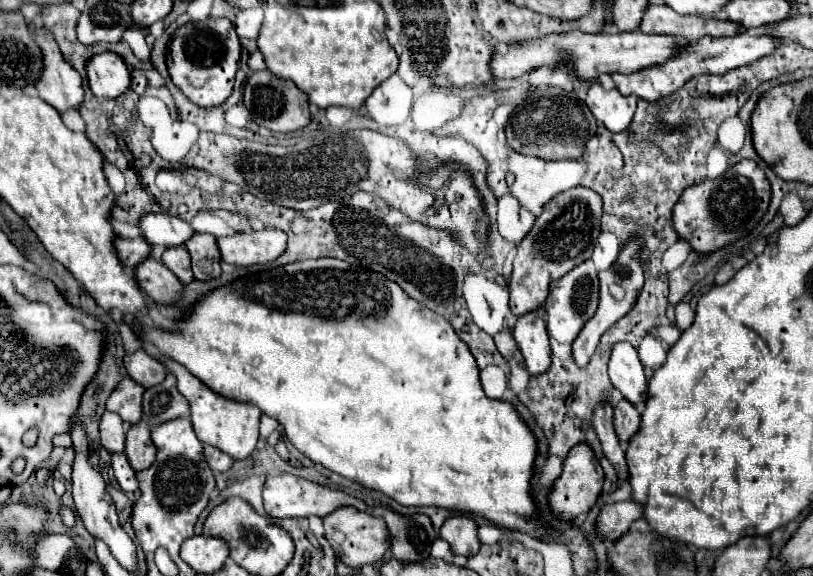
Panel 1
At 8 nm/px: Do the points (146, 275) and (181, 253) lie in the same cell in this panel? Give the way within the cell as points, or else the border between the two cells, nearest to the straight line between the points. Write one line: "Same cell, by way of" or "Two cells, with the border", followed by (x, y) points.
Two cells, with the border (160, 260), (184, 285)

